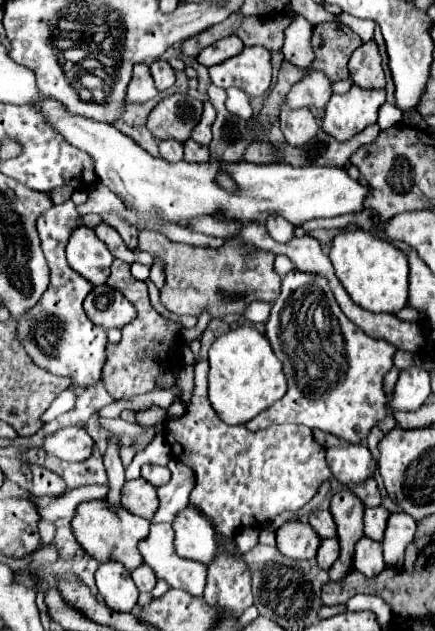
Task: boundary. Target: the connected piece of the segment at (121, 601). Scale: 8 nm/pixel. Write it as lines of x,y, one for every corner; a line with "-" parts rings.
115,560
103,562
95,572
97,590
103,602
117,612
131,612
137,604
139,590
131,580
131,572

